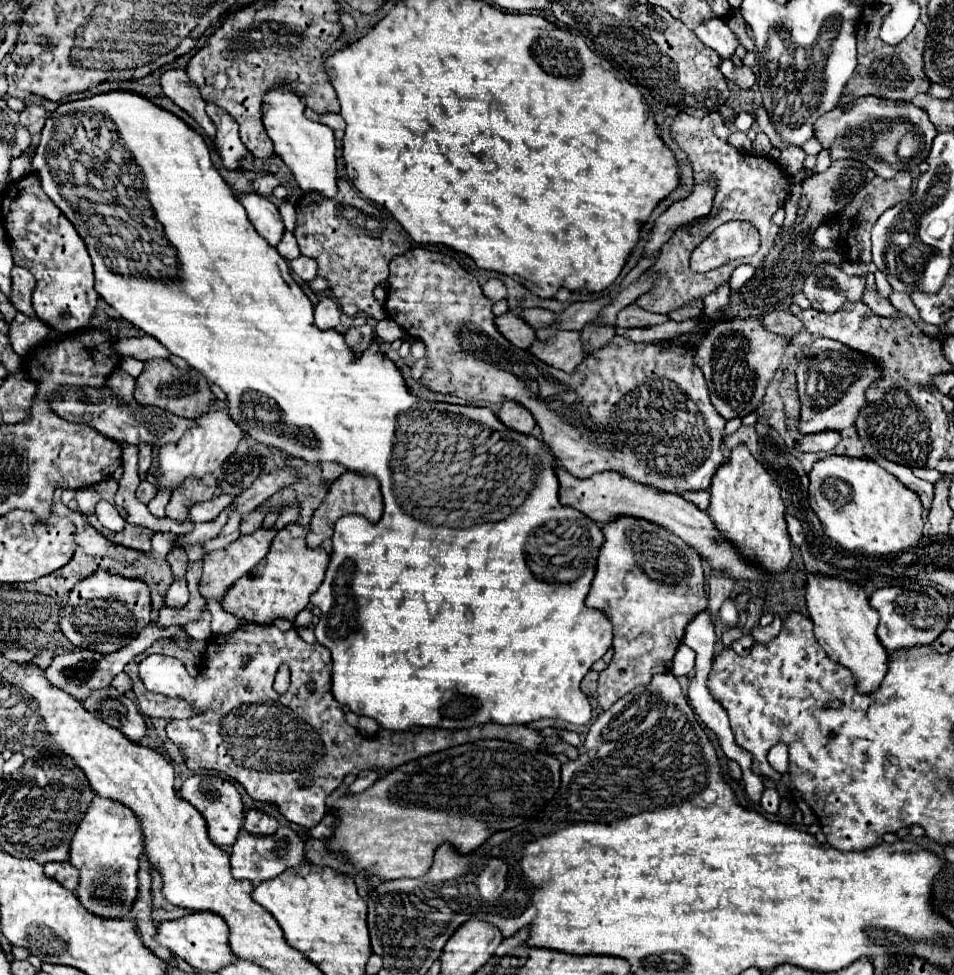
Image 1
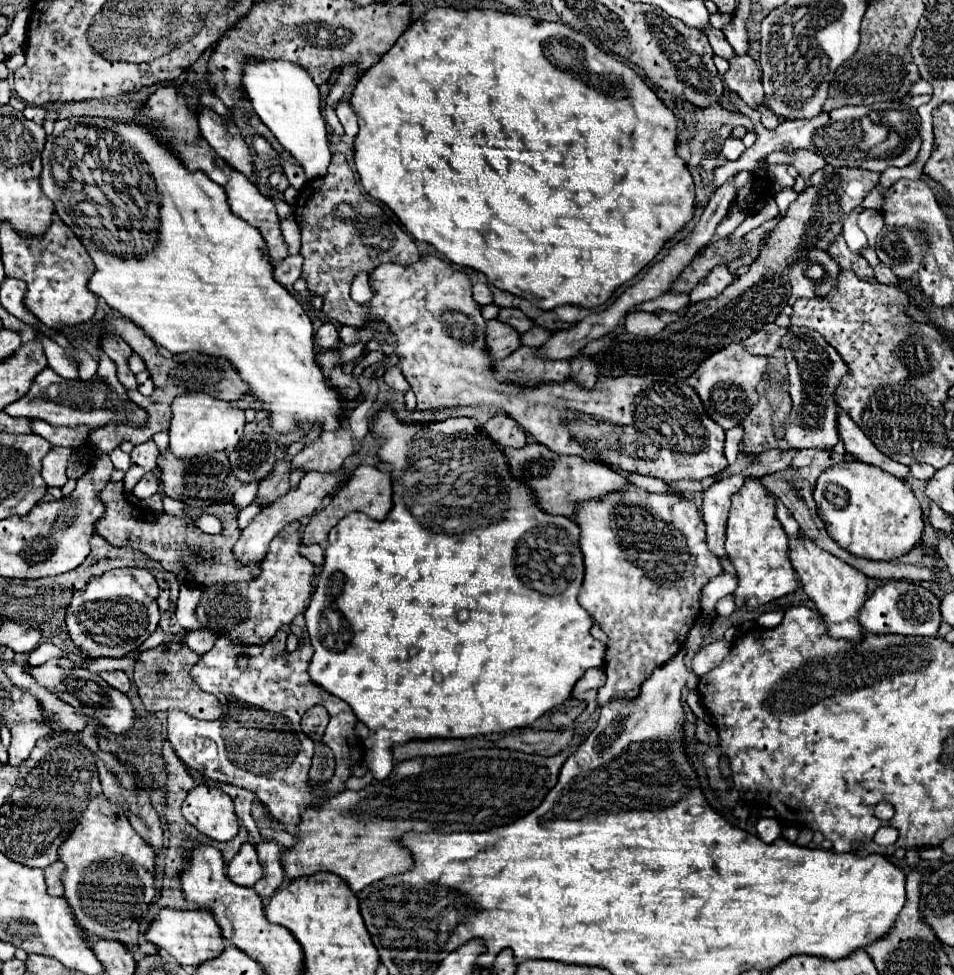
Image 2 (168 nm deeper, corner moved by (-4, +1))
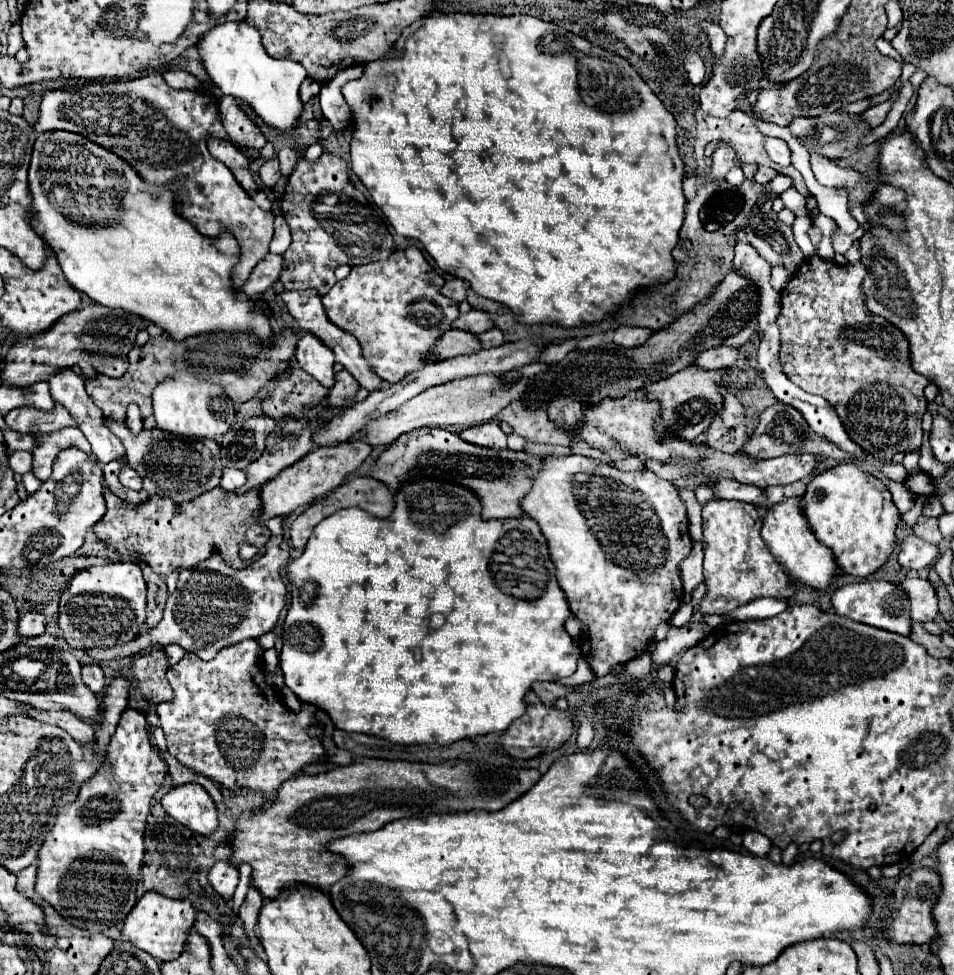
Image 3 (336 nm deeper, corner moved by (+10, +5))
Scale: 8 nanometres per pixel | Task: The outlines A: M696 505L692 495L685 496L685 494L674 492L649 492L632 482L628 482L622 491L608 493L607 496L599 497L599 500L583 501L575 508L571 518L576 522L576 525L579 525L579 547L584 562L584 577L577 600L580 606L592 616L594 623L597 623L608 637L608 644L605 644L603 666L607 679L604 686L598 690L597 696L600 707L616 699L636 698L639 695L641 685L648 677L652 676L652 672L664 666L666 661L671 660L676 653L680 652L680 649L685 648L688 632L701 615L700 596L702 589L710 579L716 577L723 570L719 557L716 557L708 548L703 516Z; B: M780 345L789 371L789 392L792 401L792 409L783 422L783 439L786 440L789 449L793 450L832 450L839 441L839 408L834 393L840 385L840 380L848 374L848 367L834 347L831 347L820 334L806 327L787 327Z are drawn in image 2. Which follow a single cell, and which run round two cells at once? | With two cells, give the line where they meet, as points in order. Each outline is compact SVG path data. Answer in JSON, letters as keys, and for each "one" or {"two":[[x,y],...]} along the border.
{"A":"one","B":"one"}

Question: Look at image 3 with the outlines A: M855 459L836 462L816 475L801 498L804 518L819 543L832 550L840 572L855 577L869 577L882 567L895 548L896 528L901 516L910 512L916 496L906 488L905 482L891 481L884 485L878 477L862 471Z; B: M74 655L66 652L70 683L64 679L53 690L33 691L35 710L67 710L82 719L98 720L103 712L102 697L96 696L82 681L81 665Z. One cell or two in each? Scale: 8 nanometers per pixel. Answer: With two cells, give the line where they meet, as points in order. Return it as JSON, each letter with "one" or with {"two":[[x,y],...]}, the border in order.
{"A":{"two":[[886,485],[893,503],[901,515]]},"B":"one"}

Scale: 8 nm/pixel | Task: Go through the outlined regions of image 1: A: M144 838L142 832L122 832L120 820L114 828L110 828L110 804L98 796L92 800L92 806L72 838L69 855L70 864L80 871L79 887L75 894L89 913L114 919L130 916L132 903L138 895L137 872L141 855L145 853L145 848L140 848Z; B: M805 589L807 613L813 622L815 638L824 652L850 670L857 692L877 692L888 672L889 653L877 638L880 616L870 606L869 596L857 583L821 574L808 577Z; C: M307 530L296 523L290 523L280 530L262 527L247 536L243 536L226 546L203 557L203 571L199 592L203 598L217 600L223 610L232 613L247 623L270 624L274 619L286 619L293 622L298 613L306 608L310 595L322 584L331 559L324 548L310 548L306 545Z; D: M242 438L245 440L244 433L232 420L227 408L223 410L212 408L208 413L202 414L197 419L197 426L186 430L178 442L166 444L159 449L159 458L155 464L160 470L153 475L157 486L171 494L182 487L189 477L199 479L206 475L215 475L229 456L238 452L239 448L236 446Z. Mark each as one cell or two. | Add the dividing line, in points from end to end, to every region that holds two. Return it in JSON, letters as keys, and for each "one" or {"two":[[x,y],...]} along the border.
{"A":"one","B":"one","C":{"two":[[276,530],[269,543],[268,551],[255,566],[242,575],[226,591],[219,602]]},"D":"one"}

